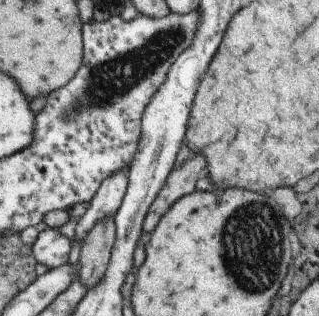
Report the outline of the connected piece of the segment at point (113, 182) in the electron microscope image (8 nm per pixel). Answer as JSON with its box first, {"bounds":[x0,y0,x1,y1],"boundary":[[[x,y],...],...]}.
{"bounds":[70,166,127,244],"boundary":[[[127,166],[101,181],[93,198],[88,202],[87,210],[77,219],[75,235],[70,241],[71,244],[74,241],[83,242],[95,223],[107,217],[111,218],[116,213],[122,201],[127,181]]]}

